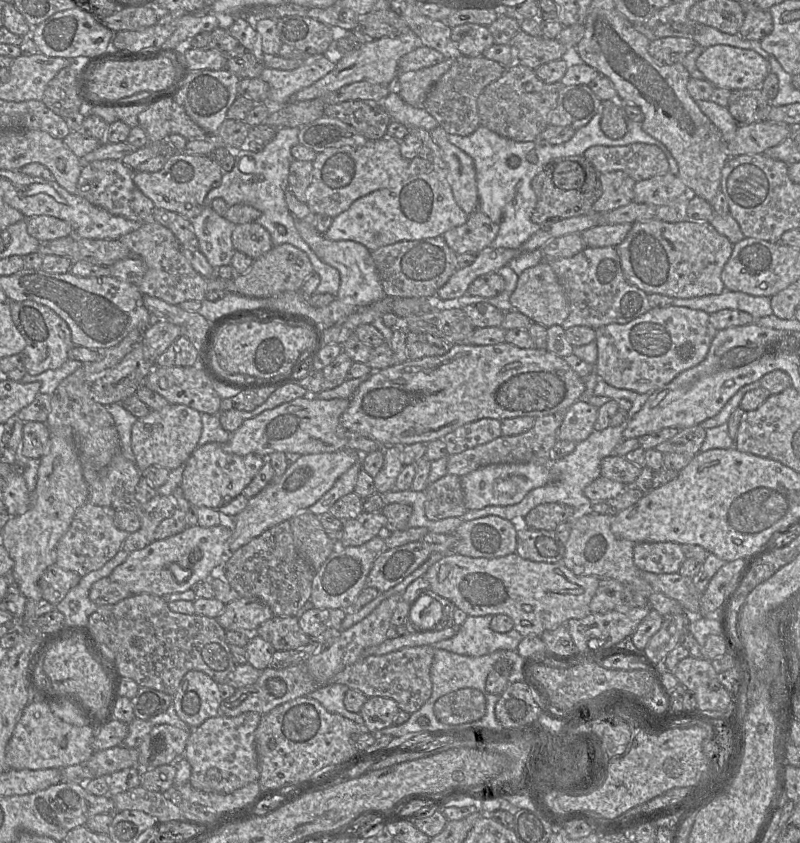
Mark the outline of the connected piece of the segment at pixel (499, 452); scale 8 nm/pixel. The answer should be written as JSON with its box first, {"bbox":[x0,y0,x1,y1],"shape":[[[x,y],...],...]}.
{"bbox":[447,411,566,477],"shape":[[[566,411],[541,416],[535,419],[533,427],[518,435],[500,437],[483,445],[465,450],[459,454],[449,455],[447,473],[463,477],[466,474],[492,464],[505,463],[534,463],[549,467],[552,461],[552,448],[557,441],[558,430],[562,424]]]}

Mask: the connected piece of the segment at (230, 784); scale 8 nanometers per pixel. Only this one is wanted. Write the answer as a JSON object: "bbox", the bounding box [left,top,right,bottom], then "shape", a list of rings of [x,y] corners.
{"bbox":[184,712,261,794],"shape":[[[245,712],[235,717],[217,715],[208,718],[199,727],[191,728],[184,757],[191,765],[190,783],[195,789],[207,793],[229,794],[251,782],[258,782],[260,771],[255,748],[255,731],[260,719],[261,715],[256,712]]]}

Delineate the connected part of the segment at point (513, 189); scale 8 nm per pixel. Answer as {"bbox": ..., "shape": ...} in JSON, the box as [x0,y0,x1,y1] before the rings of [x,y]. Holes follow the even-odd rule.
{"bbox":[447,106,679,249],"shape":[[[601,106],[599,111],[585,126],[578,129],[575,135],[567,142],[559,145],[539,144],[536,141],[517,142],[502,137],[480,125],[472,134],[459,136],[448,134],[447,139],[455,147],[469,155],[475,165],[476,181],[479,195],[479,210],[499,226],[499,232],[492,243],[492,248],[516,249],[526,242],[541,228],[533,223],[531,215],[537,204],[537,197],[532,188],[532,179],[550,162],[565,157],[583,156],[585,151],[592,146],[626,146],[633,143],[646,143],[655,145],[665,154],[669,170],[679,176],[677,162],[666,146],[647,134],[642,125],[629,120],[626,116],[627,132],[619,139],[607,137],[600,127],[602,117]],[[517,156],[520,164],[516,168],[508,165],[508,159]]]}

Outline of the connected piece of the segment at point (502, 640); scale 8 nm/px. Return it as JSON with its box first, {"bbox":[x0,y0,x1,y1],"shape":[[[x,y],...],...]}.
{"bbox":[432,616,523,657],"shape":[[[468,616],[453,637],[432,646],[469,657],[479,657],[499,650],[517,651],[523,636],[515,628],[506,633],[493,631],[490,627],[492,617]]]}

